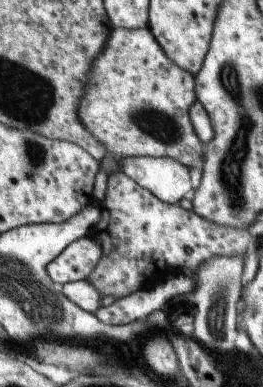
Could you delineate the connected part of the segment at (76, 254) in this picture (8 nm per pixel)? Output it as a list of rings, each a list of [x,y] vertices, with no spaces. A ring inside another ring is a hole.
[[[94,233],[81,237],[49,265],[50,277],[63,285],[86,280],[94,273],[102,256],[102,244]]]

